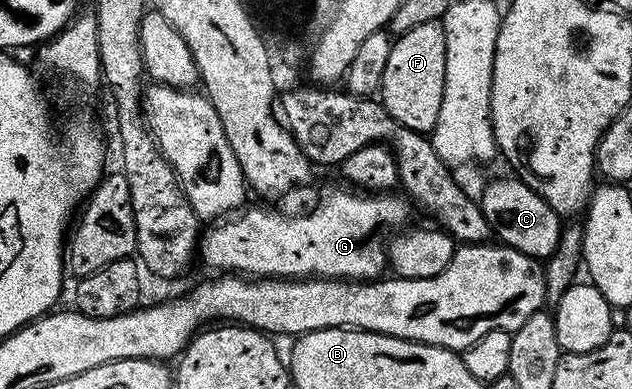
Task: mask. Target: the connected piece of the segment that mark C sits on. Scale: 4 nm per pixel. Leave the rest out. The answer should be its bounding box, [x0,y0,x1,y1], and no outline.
[478,178,563,260]

